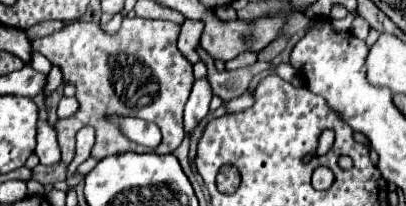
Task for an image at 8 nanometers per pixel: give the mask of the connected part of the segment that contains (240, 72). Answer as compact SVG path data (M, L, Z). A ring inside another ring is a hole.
M259 60L251 66L243 66L243 68L237 68L233 72L219 72L211 62L205 62L205 66L207 66L207 72L209 72L207 80L211 84L211 90L223 102L229 102L229 100L241 96L249 88L249 82L253 80L255 74L271 68L271 64L259 62Z

